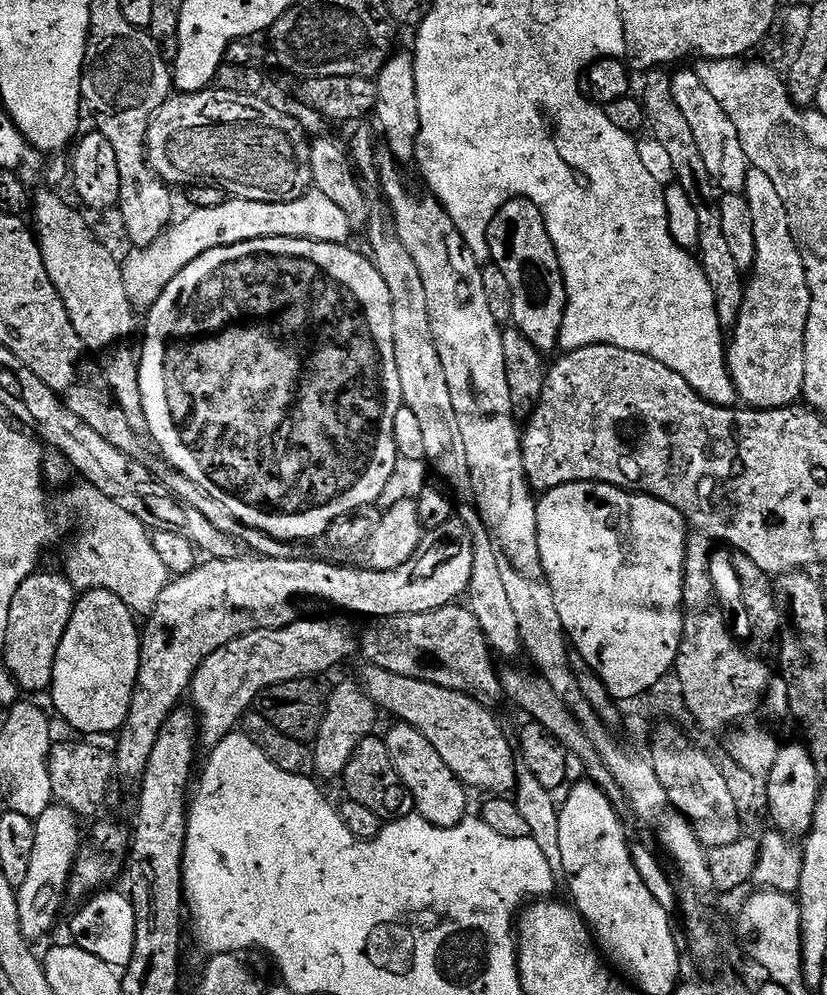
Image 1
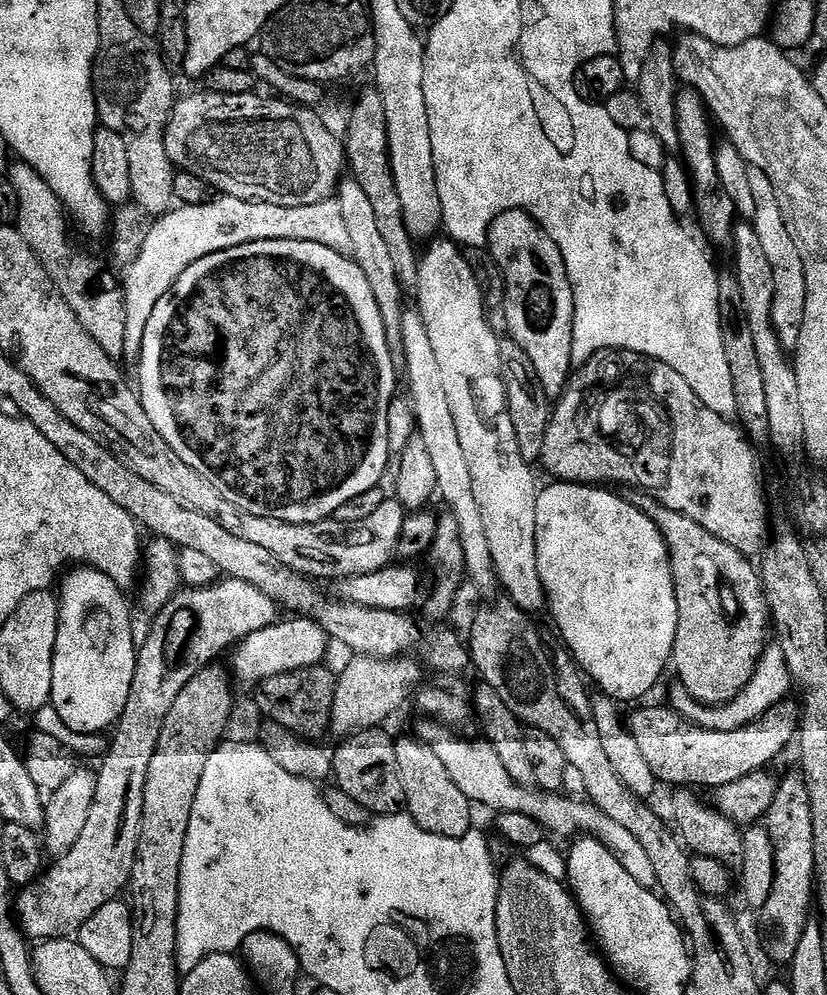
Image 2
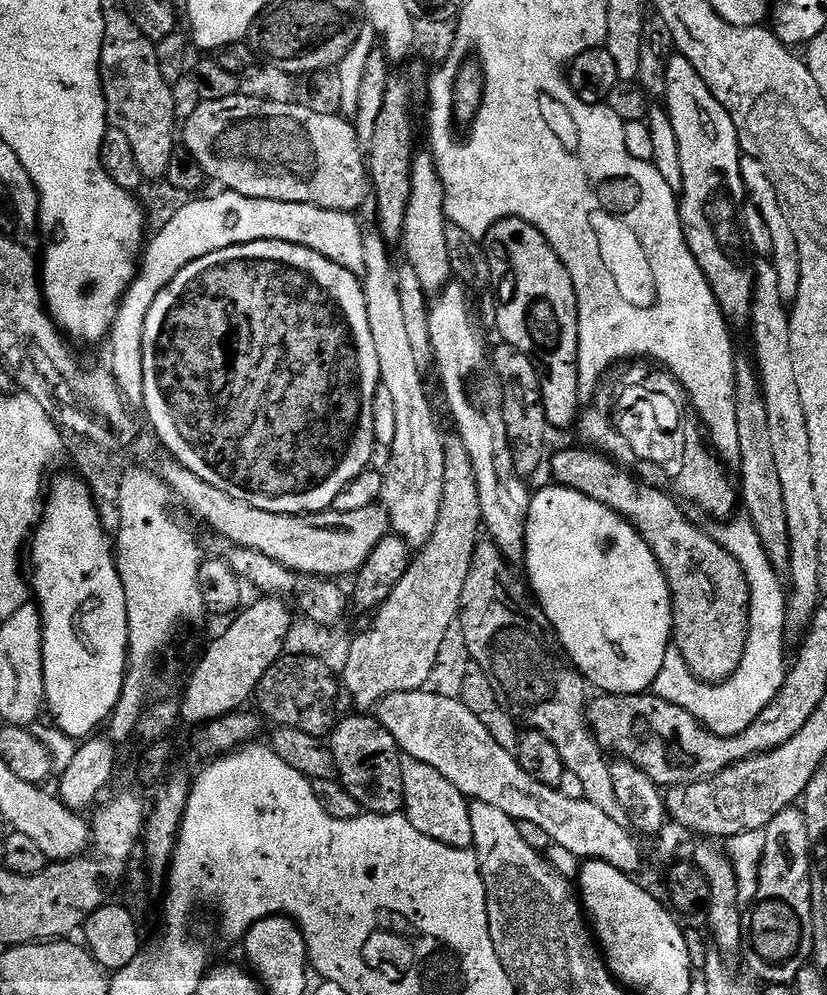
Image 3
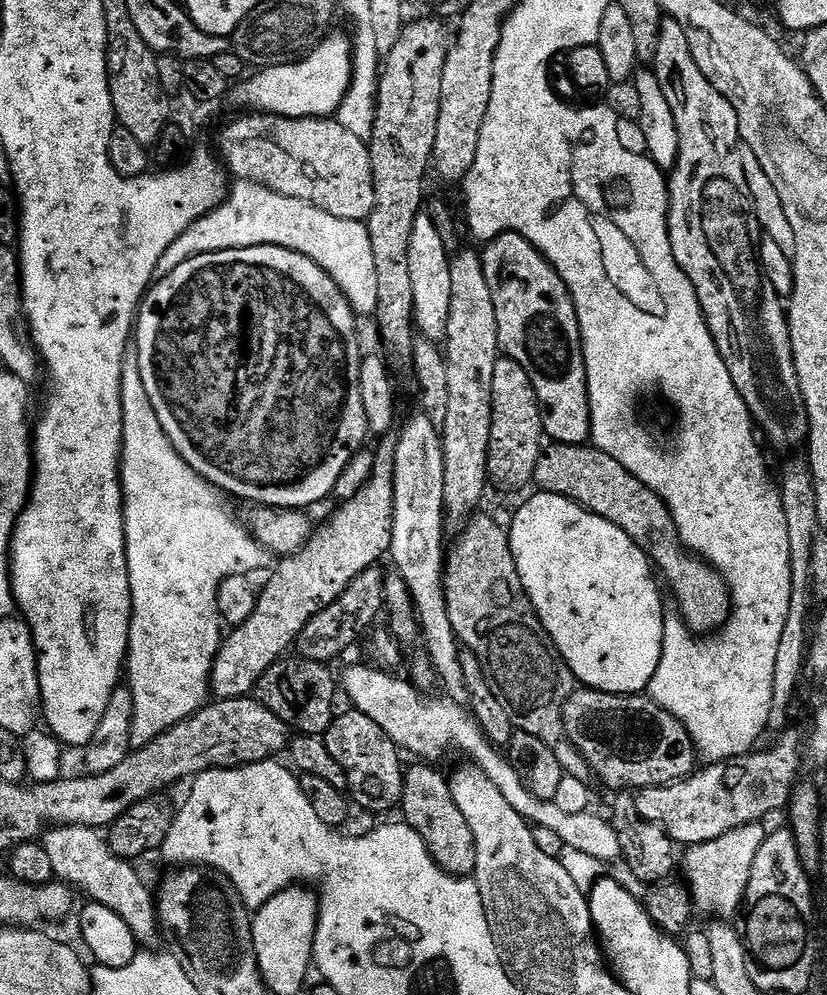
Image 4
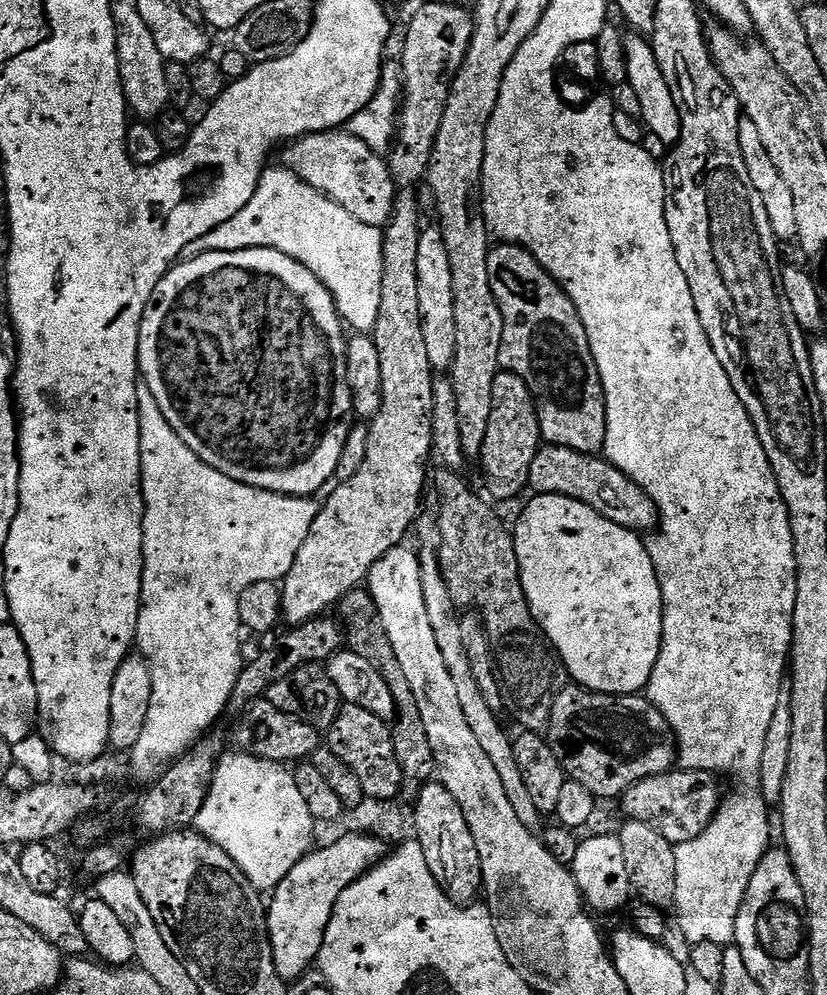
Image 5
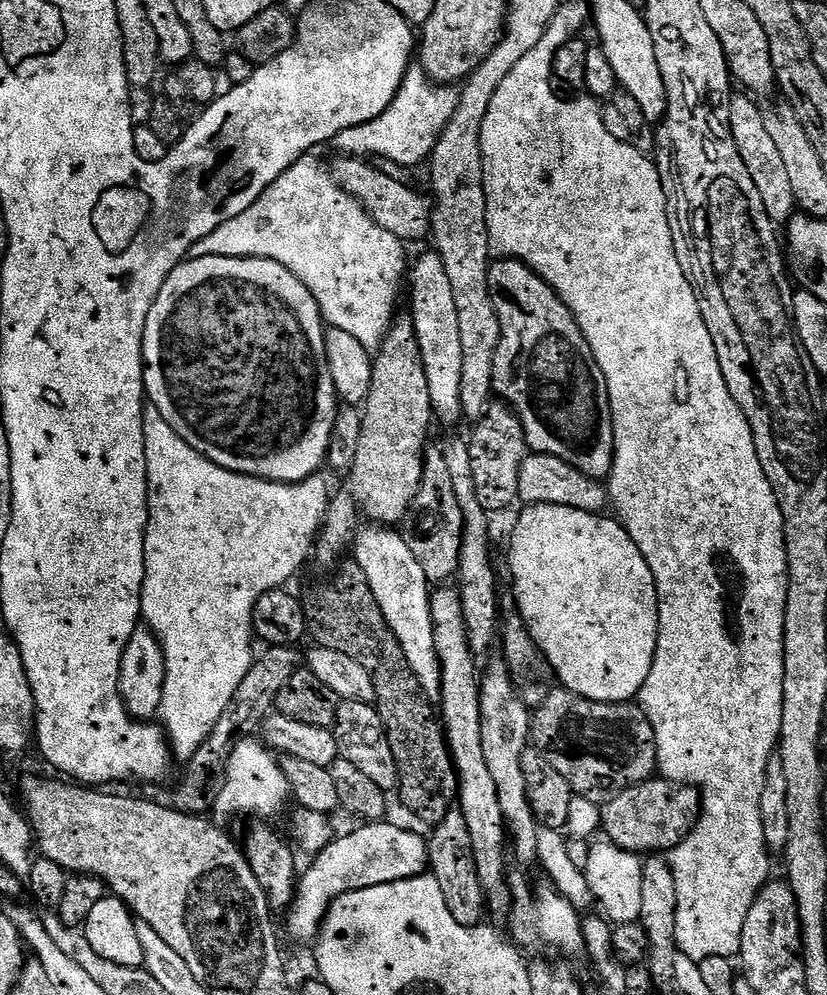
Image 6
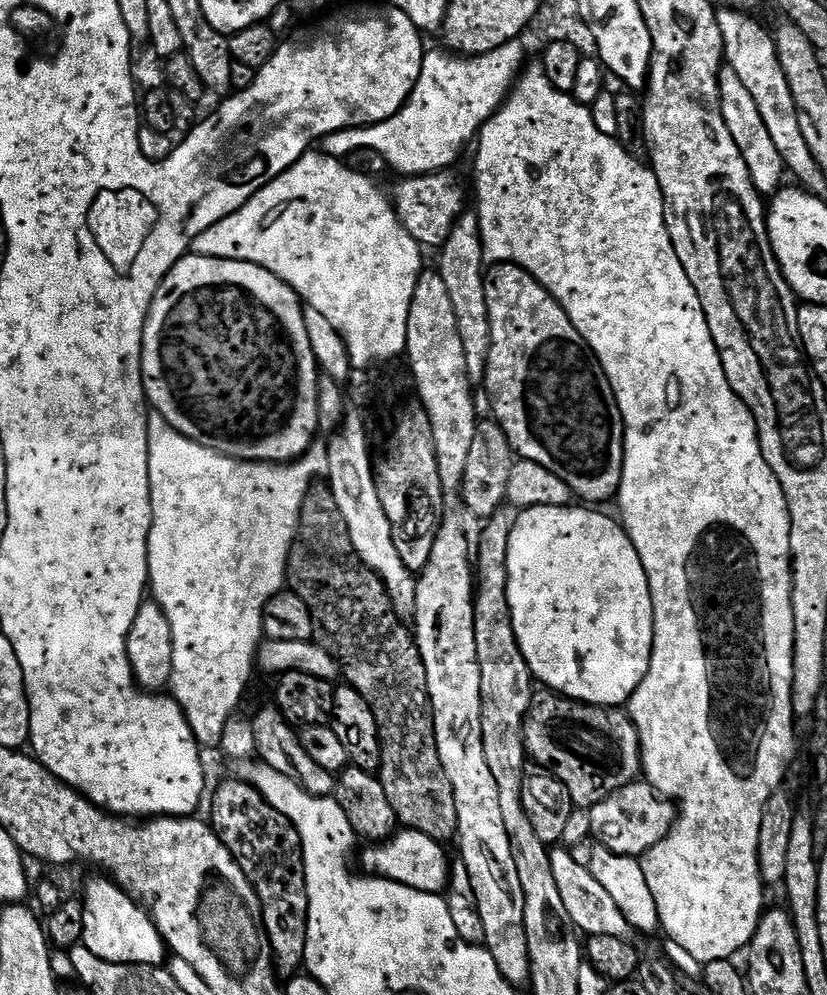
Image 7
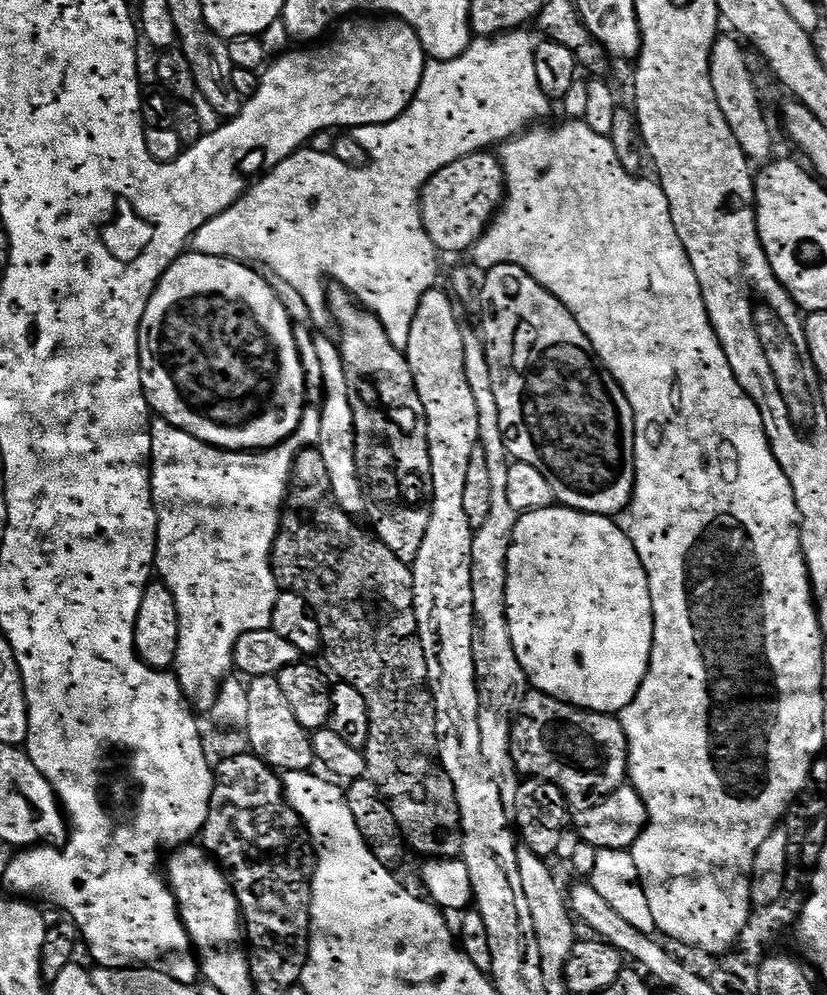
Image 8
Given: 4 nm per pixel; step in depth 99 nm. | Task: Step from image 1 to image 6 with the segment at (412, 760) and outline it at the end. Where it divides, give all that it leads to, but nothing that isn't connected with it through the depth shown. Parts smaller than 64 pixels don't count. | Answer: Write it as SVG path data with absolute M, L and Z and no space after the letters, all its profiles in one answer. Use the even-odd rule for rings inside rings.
M451 810L431 829L428 841L428 868L430 875L442 886L446 907L458 922L467 928L474 928L486 916L486 901L482 884L478 878L478 866L474 862L474 846L470 838L470 826L466 826L464 813Z

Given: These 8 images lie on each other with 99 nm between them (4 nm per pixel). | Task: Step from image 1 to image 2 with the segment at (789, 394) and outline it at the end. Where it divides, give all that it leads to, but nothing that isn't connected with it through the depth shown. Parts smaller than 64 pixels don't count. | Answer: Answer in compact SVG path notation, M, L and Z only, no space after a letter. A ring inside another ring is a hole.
M749 167L748 177L750 191L754 194L754 218L750 223L762 242L766 259L770 261L770 270L774 270L774 330L784 349L794 350L802 334L802 318L806 318L806 270L802 270L802 254L798 254L794 238L790 238L790 230L786 230L786 218L782 218L782 206L778 206L770 178L766 178L762 170L753 167Z

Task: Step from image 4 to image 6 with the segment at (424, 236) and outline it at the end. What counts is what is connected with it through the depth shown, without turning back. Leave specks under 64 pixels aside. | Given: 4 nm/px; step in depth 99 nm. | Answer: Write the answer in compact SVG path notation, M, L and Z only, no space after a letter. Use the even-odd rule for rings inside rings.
M435 250L424 252L410 264L410 288L412 284L412 309L410 315L418 338L418 350L422 350L422 366L426 366L426 383L430 386L430 402L437 421L444 424L456 424L462 420L462 338L458 331L458 306L454 302L454 289L450 287L450 278L442 258Z

